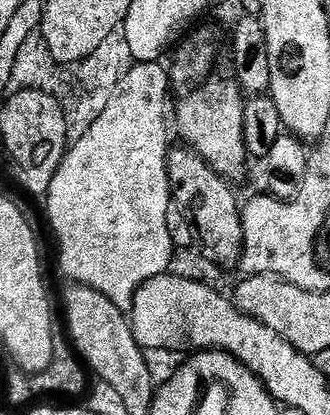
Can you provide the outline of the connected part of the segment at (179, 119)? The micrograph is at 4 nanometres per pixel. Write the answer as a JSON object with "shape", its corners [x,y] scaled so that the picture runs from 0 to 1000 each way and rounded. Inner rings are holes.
{"shape":[[[645,188],[603,217],[561,227],[533,258],[527,316],[558,333],[555,352],[606,373],[670,427],[727,422],[739,383],[755,381],[739,347],[742,231],[700,188]]]}

